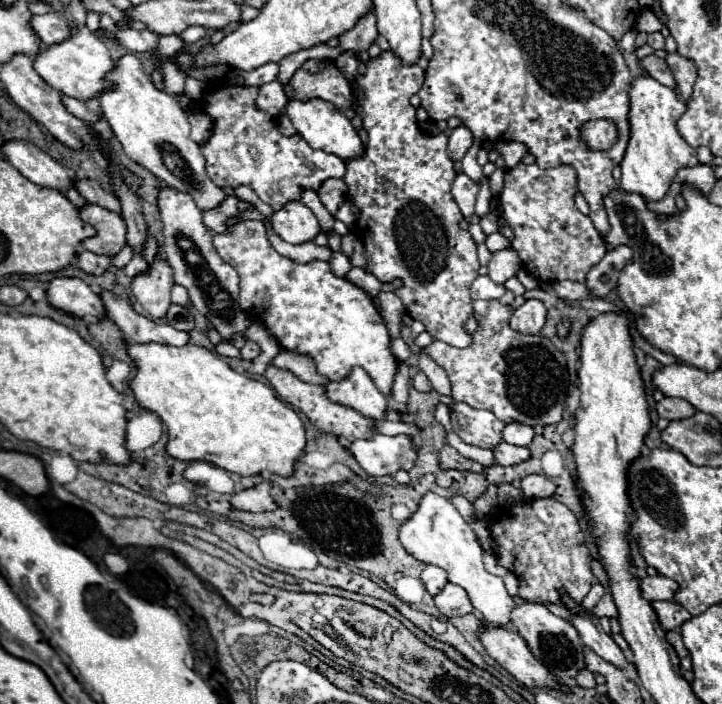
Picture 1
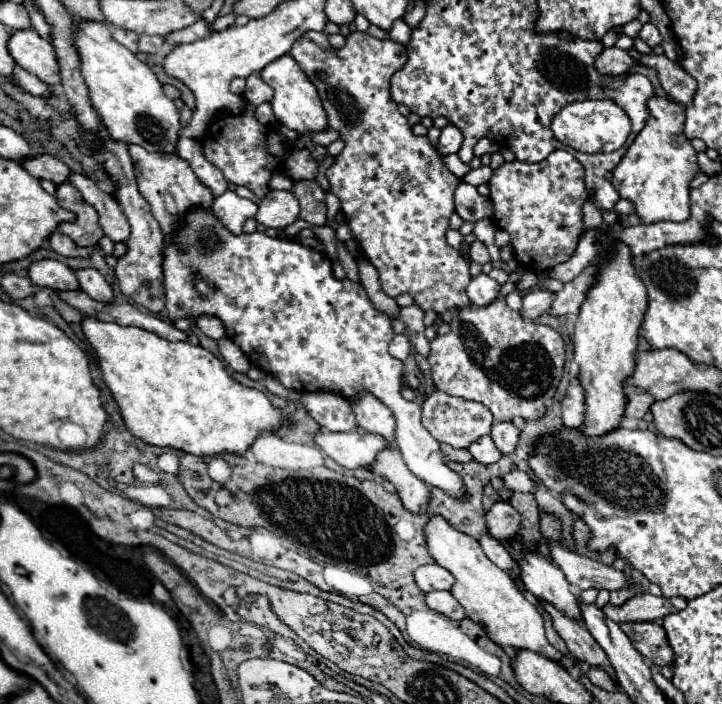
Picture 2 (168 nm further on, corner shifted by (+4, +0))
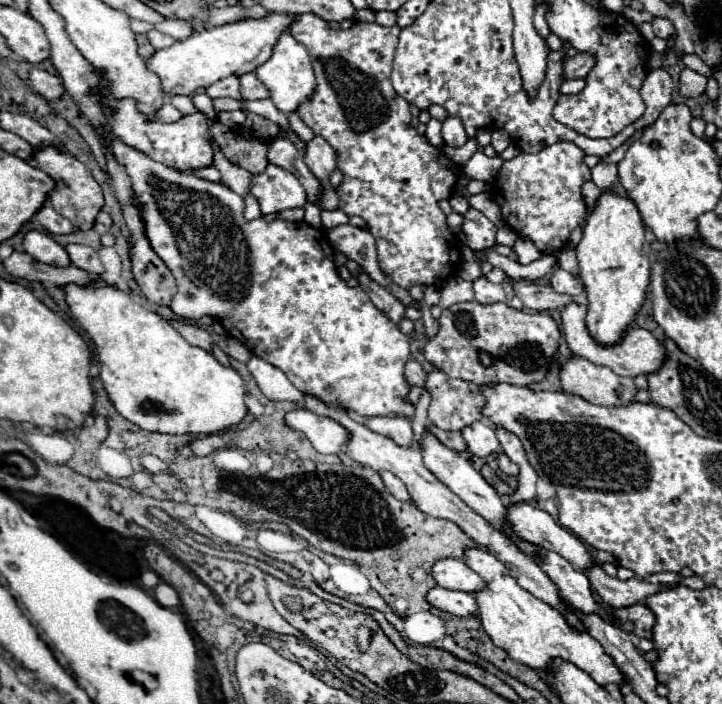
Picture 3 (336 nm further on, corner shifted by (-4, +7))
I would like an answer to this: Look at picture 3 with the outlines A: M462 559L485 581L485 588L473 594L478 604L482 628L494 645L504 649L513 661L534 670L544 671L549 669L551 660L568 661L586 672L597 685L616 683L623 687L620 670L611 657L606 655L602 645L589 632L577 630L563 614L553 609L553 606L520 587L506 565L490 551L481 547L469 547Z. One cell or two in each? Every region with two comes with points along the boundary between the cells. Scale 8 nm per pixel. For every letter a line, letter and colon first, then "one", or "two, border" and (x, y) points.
A: one

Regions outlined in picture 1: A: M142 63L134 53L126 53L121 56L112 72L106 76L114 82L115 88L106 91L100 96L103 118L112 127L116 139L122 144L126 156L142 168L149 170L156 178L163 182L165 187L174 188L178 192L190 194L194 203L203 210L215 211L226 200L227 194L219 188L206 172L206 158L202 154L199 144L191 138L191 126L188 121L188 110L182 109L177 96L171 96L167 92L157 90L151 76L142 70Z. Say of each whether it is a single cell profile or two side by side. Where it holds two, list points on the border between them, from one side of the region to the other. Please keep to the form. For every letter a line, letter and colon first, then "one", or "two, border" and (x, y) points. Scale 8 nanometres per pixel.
A: one

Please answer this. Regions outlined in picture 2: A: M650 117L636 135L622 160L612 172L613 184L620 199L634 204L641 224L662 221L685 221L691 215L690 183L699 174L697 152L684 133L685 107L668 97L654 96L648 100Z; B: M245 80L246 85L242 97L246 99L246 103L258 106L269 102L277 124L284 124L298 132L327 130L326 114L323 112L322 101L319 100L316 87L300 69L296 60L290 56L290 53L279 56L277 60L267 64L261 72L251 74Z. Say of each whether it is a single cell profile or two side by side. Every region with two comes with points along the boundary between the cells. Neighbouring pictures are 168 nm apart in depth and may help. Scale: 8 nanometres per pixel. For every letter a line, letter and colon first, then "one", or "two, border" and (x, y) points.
A: one
B: two, border (258, 74), (273, 91), (269, 102)

